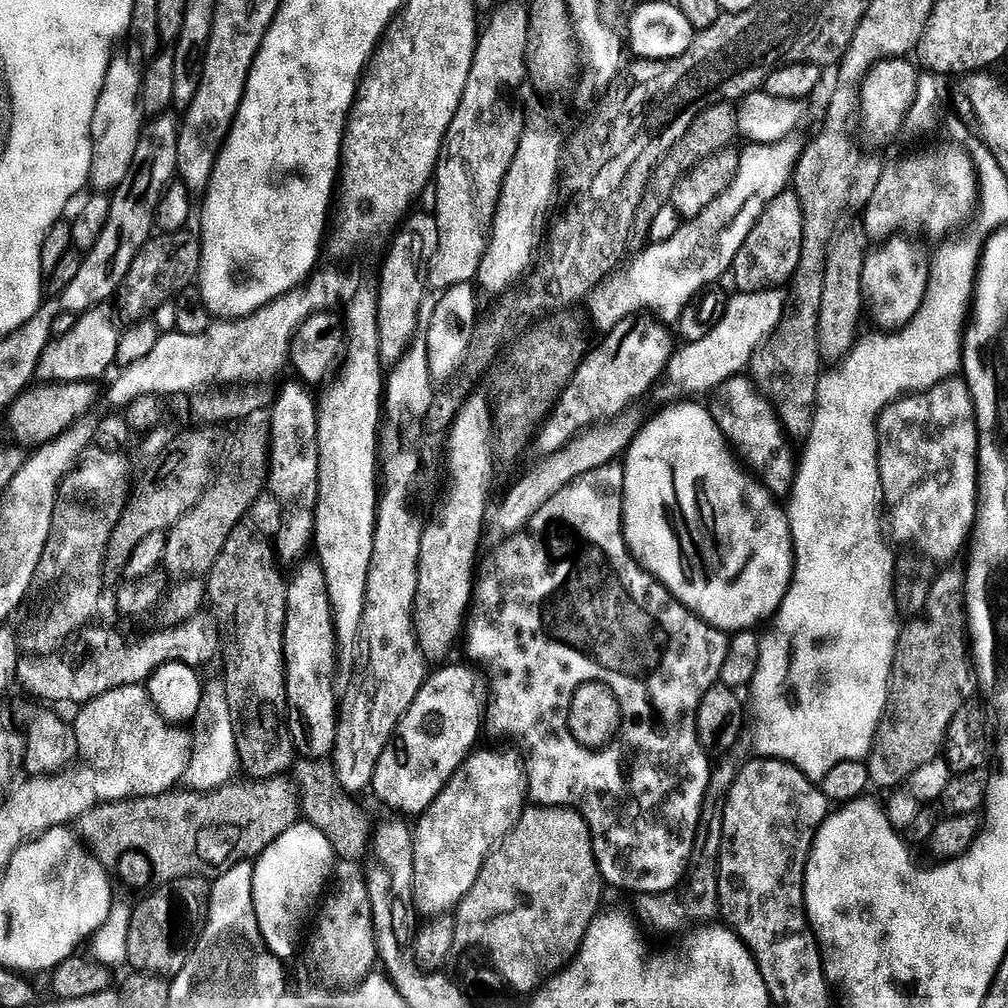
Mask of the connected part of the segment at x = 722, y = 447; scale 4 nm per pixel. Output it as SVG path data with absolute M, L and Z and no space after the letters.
M676 402L673 408L658 413L637 434L636 441L630 446L627 445L626 455L622 460L624 470L624 538L627 540L629 548L632 549L633 556L641 565L645 564L660 579L659 583L667 588L684 607L725 634L755 629L757 627L755 624L759 620L766 619L765 621L767 621L769 618L775 617L784 596L788 593L788 585L792 583L792 569L794 567L792 527L788 525L787 511L783 507L779 508L772 501L775 500L773 493L769 492L759 479L749 475L738 463L738 460L738 465L736 465L735 459L737 460L737 457L734 455L733 449L725 440L722 430L705 405L703 408L700 402Z

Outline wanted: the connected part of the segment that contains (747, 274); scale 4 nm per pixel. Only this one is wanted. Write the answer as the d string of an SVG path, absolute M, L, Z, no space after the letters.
M783 190L766 206L766 210L750 230L750 238L738 250L734 265L734 276L745 280L745 285L760 286L763 280L778 280L795 273L804 241L804 207L795 190Z

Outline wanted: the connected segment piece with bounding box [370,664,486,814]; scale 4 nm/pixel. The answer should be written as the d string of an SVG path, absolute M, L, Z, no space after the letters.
M452 664L437 672L435 669L422 690L418 690L418 698L414 698L410 710L400 720L391 744L372 775L371 791L376 791L377 798L392 810L423 814L464 760L472 755L480 736L480 723L486 718L486 708L472 708L468 696L486 696L486 692L480 685L479 674L464 664Z

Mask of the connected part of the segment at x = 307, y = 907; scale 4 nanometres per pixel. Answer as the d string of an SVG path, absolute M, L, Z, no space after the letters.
M297 822L286 834L282 834L269 848L264 849L255 861L254 870L254 910L258 914L258 926L262 930L262 938L273 954L285 962L296 952L300 939L305 939L314 917L329 891L328 879L333 879L338 857L332 849L332 843L312 824Z

